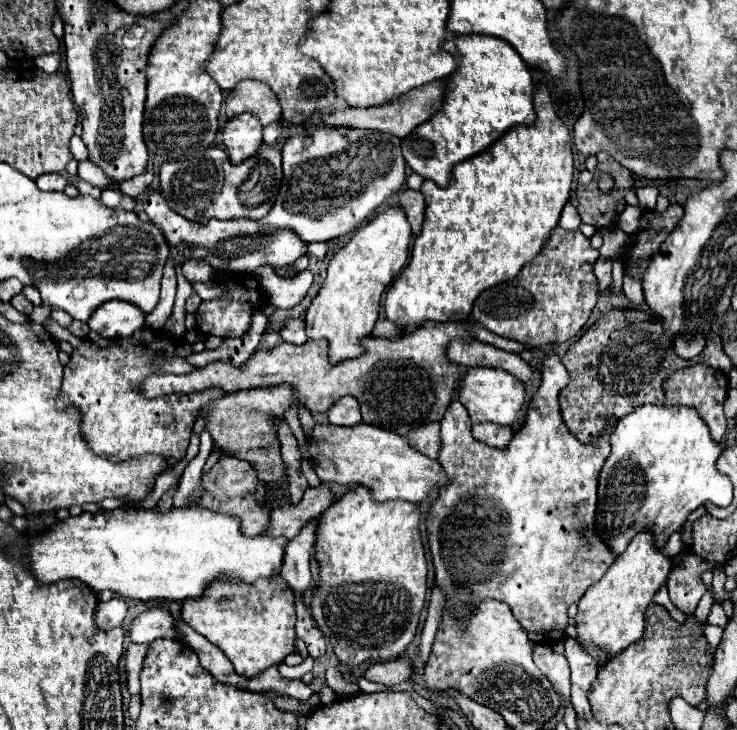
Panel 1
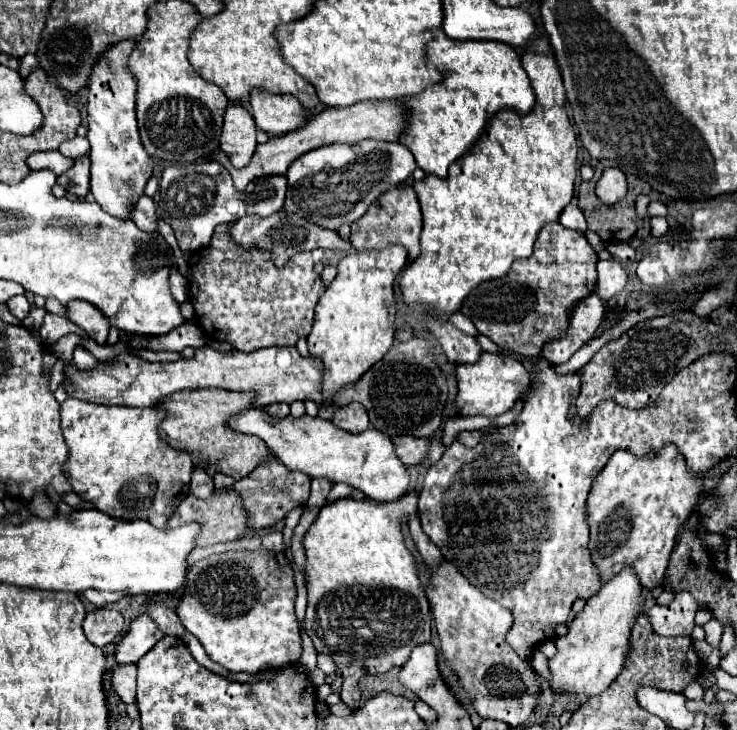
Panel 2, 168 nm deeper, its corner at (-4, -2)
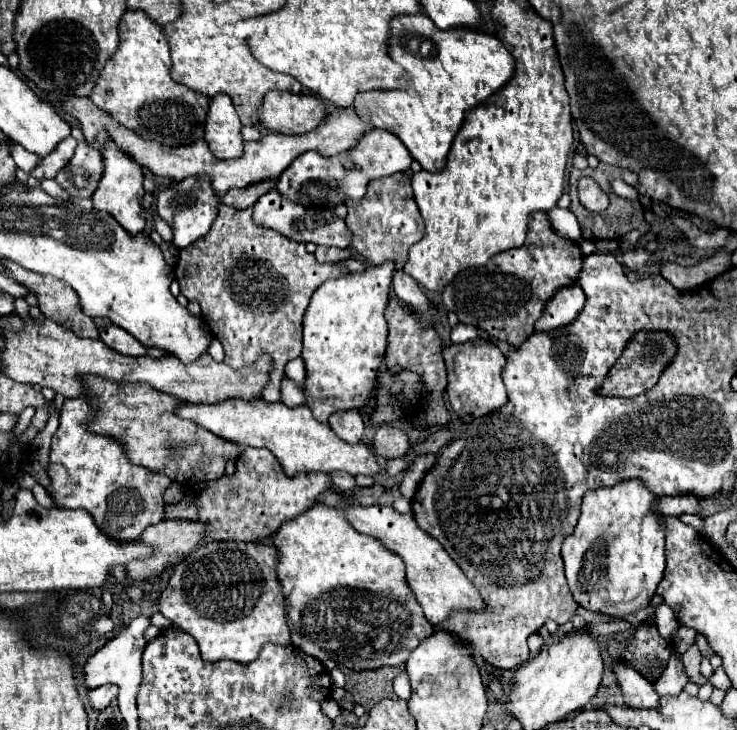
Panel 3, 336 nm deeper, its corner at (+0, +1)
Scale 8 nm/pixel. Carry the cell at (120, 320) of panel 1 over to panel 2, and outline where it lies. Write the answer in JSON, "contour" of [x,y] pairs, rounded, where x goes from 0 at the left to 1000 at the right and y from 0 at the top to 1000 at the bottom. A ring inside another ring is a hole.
{"contour":[[[104,410],[91,416],[90,425],[95,440],[114,451],[121,463],[126,463],[132,471],[145,468],[148,441],[142,441],[142,433],[129,419],[121,419],[118,412]]]}

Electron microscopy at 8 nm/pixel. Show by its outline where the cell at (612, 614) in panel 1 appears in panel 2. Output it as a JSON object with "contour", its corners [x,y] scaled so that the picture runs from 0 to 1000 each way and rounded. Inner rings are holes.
{"contour":[[[845,781],[829,797],[815,803],[815,808],[794,827],[767,871],[756,871],[750,879],[756,896],[745,901],[742,912],[748,921],[745,942],[753,951],[780,951],[780,953],[807,953],[815,951],[832,929],[843,921],[848,910],[848,890],[853,890],[853,863],[872,825],[872,805],[859,786],[859,781]]]}

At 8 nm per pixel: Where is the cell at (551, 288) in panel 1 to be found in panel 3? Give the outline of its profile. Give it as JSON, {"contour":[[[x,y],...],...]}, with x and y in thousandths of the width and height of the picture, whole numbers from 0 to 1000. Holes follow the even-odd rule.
{"contour":[[[739,289],[720,295],[715,330],[704,341],[691,341],[661,363],[631,368],[601,396],[601,418],[615,426],[626,442],[661,453],[666,462],[707,475],[723,456],[723,442],[737,432],[745,410],[761,396],[780,390],[791,366],[788,338],[753,319]]]}

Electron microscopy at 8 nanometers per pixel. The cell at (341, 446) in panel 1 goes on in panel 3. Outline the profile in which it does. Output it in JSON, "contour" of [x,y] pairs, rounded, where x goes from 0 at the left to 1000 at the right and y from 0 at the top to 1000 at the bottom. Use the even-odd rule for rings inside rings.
{"contour":[[[311,547],[294,555],[246,555],[240,560],[243,571],[259,574],[267,582],[284,588],[286,593],[324,607],[335,612],[360,612],[365,615],[376,632],[381,634],[389,653],[403,648],[422,648],[422,645],[468,645],[474,651],[498,651],[506,653],[514,648],[514,634],[501,612],[493,607],[468,607],[457,601],[457,593],[446,585],[446,579],[433,579],[417,555],[406,555],[392,560],[384,552],[362,552],[357,547],[349,549],[327,549]]]}

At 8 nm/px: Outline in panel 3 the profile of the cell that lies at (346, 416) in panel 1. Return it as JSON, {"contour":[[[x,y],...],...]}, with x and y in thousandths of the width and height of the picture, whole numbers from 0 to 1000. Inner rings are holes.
{"contour":[[[468,560],[468,563],[455,563],[446,571],[446,582],[452,590],[457,590],[457,596],[471,604],[471,607],[487,607],[490,596],[493,596],[493,574],[487,568],[484,560]]]}

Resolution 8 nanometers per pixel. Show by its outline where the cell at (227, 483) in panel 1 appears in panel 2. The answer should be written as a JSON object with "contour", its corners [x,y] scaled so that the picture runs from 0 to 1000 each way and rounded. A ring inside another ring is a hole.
{"contour":[[[289,674],[281,685],[270,685],[259,677],[251,679],[248,688],[235,701],[235,707],[229,710],[224,723],[240,723],[240,721],[248,721],[256,715],[267,715],[273,721],[273,732],[265,737],[265,748],[284,748],[284,745],[294,745],[294,742],[322,740],[335,729],[332,696],[327,693],[327,682],[322,682],[322,677],[316,677],[316,674]]]}

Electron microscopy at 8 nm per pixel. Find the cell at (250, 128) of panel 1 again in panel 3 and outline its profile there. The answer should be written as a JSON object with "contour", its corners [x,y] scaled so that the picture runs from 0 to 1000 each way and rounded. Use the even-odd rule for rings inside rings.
{"contour":[[[292,130],[284,144],[278,193],[294,218],[322,218],[330,207],[327,166],[311,130]]]}

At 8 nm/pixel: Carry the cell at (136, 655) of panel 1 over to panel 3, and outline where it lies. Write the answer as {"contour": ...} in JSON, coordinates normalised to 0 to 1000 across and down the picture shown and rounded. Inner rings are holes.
{"contour":[[[145,936],[145,938],[137,938],[126,947],[121,947],[123,968],[126,971],[142,971],[153,958],[159,958],[159,949],[161,949],[161,941],[153,936]]]}

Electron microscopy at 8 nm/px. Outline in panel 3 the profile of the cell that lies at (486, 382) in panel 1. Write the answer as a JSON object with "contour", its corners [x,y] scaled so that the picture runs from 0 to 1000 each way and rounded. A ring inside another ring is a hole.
{"contour":[[[655,462],[626,473],[609,470],[601,475],[601,492],[609,514],[609,527],[607,527],[609,552],[626,577],[639,579],[642,574],[664,568],[688,552],[688,536],[680,522],[680,508],[688,497],[688,489],[677,481],[674,473],[669,473]]]}

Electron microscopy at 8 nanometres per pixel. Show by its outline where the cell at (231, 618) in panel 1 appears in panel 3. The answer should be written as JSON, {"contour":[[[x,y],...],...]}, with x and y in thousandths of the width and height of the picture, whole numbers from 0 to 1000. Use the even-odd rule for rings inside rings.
{"contour":[[[275,741],[265,755],[248,763],[235,779],[229,804],[216,821],[216,837],[240,859],[256,867],[273,889],[278,905],[327,905],[338,908],[351,900],[357,884],[392,884],[395,870],[387,848],[387,818],[376,793],[379,771],[376,749],[365,744],[322,744],[322,741]]]}

